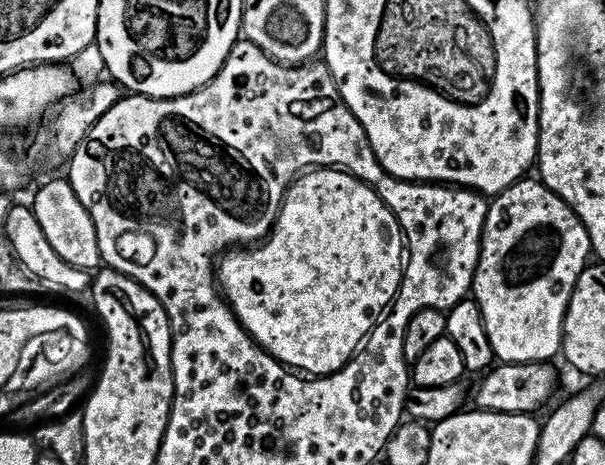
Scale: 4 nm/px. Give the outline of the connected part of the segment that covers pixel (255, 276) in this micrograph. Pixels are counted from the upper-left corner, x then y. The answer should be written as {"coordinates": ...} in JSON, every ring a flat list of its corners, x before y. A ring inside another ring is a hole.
{"coordinates":[[312,168,299,175,296,181,285,190,284,200,280,203,279,212,276,213,276,223,273,224,267,238,251,248,229,249,219,259,218,286,228,305,232,307,236,321,248,331,256,345,267,350,277,362,293,371,303,372,308,376,319,376,332,374,343,368,352,354,361,347,367,334,375,329,381,316,391,307,399,292,400,280,404,277,405,262,406,239,400,229,400,223,397,222,392,209,376,195,375,190,343,168]]}

